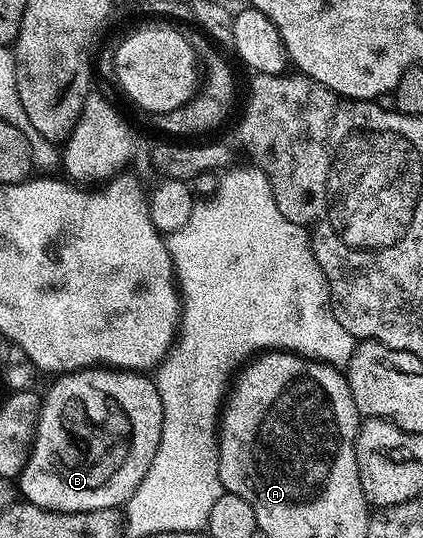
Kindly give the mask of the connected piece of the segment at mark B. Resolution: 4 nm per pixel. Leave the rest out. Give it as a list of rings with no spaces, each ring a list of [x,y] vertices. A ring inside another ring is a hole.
[[[96,365],[60,374],[56,379],[59,380],[48,389],[47,395],[45,391],[42,396],[35,444],[25,469],[17,477],[22,498],[47,511],[61,513],[122,508],[137,485],[145,481],[145,473],[149,473],[161,441],[163,409],[154,378],[132,369]]]

